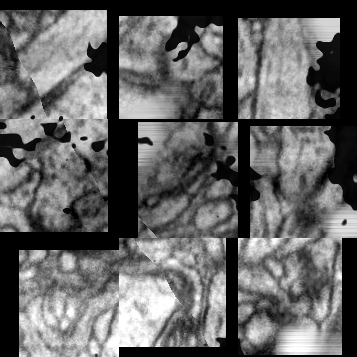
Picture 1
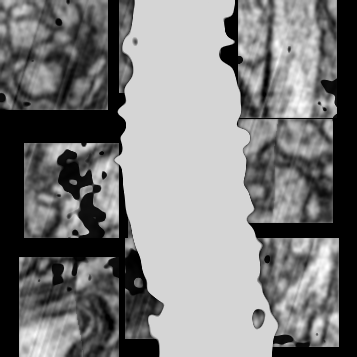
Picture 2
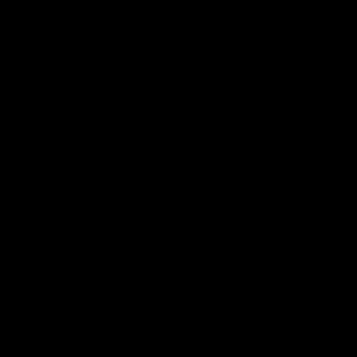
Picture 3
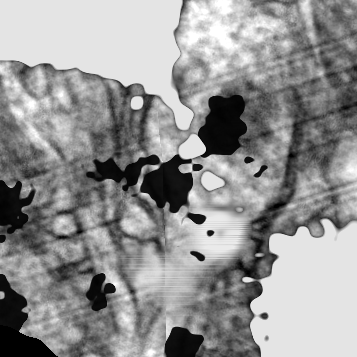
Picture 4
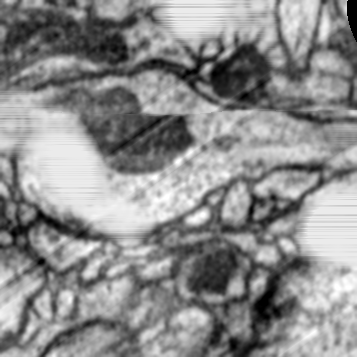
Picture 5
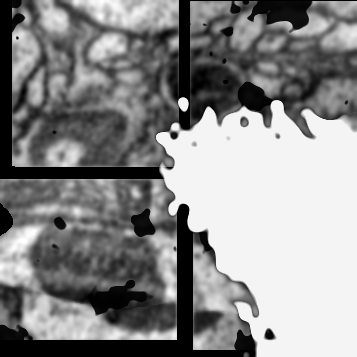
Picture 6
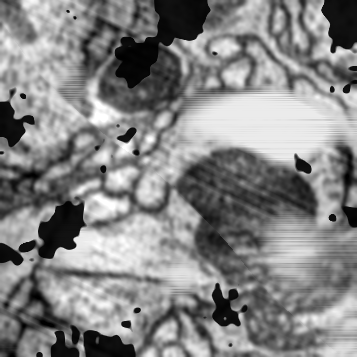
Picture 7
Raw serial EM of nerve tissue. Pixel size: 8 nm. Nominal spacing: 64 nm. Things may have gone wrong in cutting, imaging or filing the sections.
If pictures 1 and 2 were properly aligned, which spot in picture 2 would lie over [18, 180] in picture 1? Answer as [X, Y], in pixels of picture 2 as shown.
[40, 216]

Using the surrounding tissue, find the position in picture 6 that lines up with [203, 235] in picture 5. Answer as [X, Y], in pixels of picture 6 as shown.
[205, 59]

